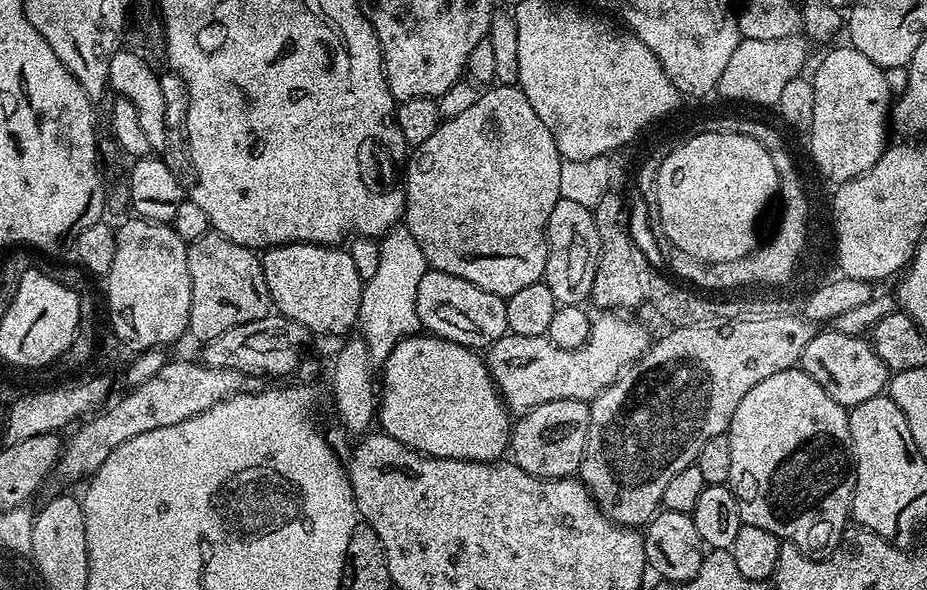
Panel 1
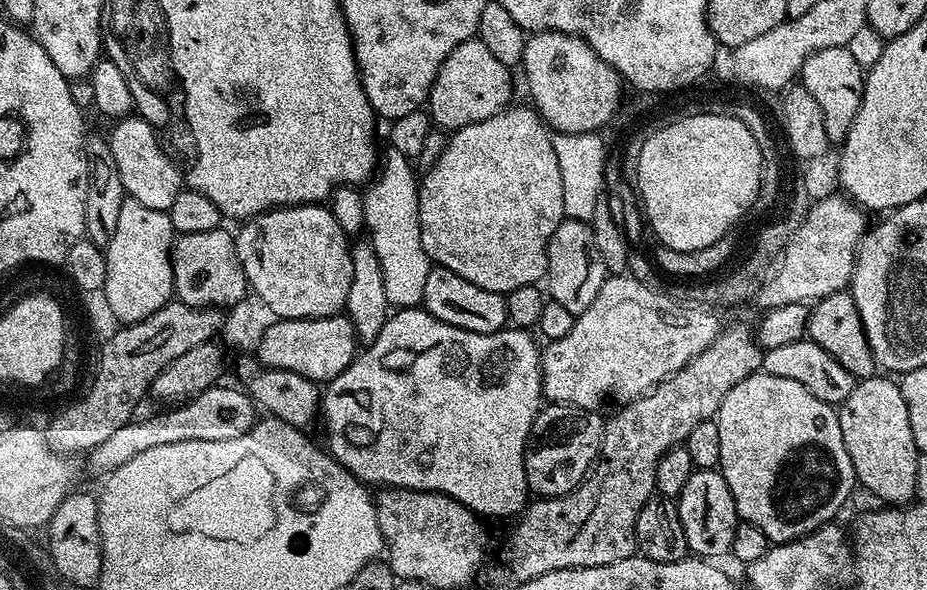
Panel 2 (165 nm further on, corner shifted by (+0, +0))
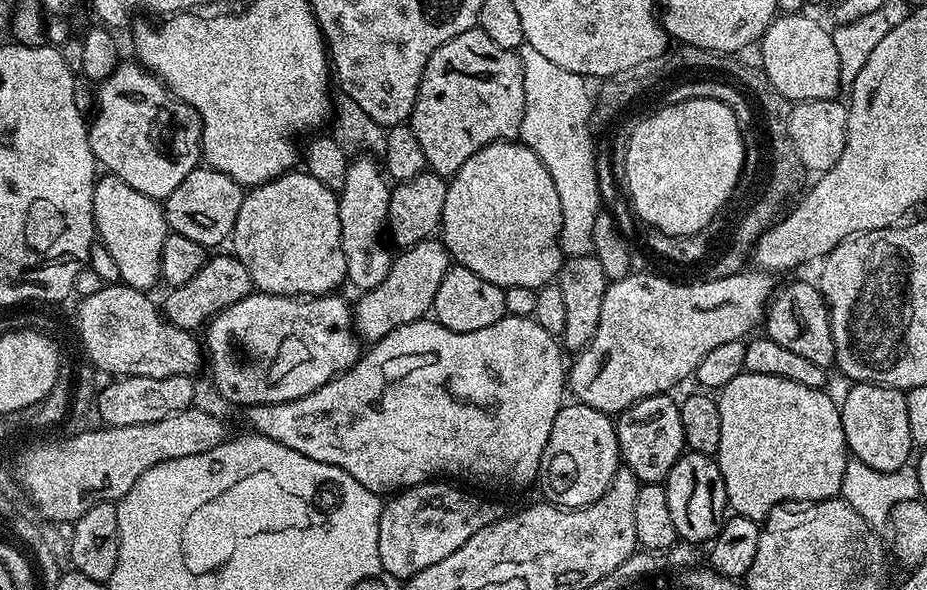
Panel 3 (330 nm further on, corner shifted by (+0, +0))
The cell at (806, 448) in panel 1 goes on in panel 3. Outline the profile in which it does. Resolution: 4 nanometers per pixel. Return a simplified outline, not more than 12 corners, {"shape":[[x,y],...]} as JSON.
{"shape":[[745,371],[719,389],[729,509],[840,496],[824,388]]}

